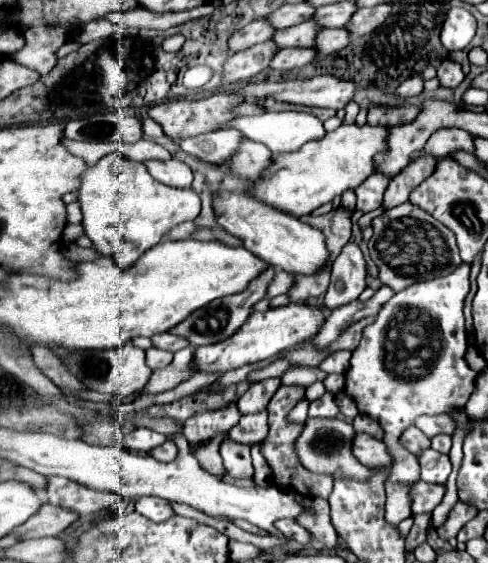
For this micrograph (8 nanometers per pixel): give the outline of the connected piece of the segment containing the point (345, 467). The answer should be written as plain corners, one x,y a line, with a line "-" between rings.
307,418
301,434
295,440
295,454
303,468
317,474
331,474
333,478
357,478
359,482
369,482
375,474
373,468
363,466
353,456
355,428
345,418

